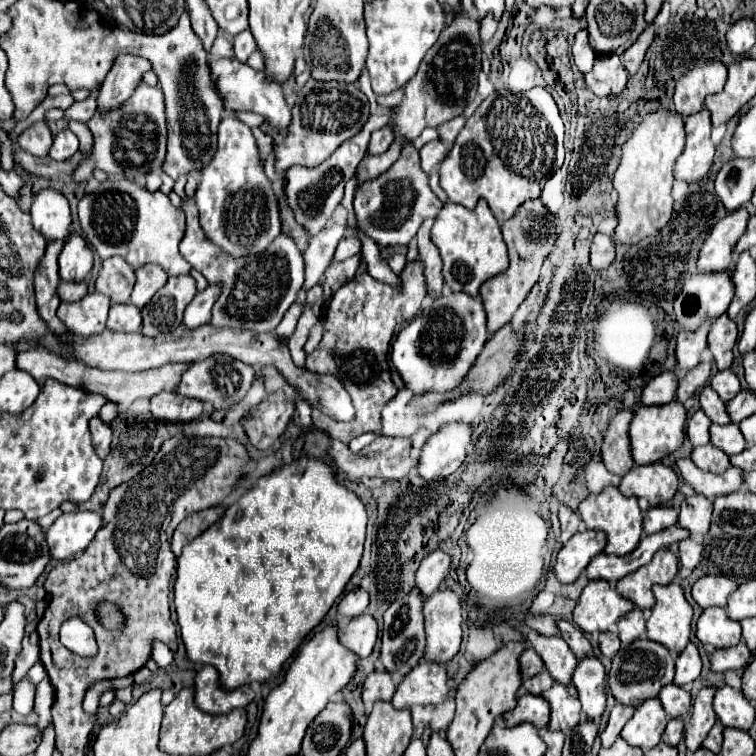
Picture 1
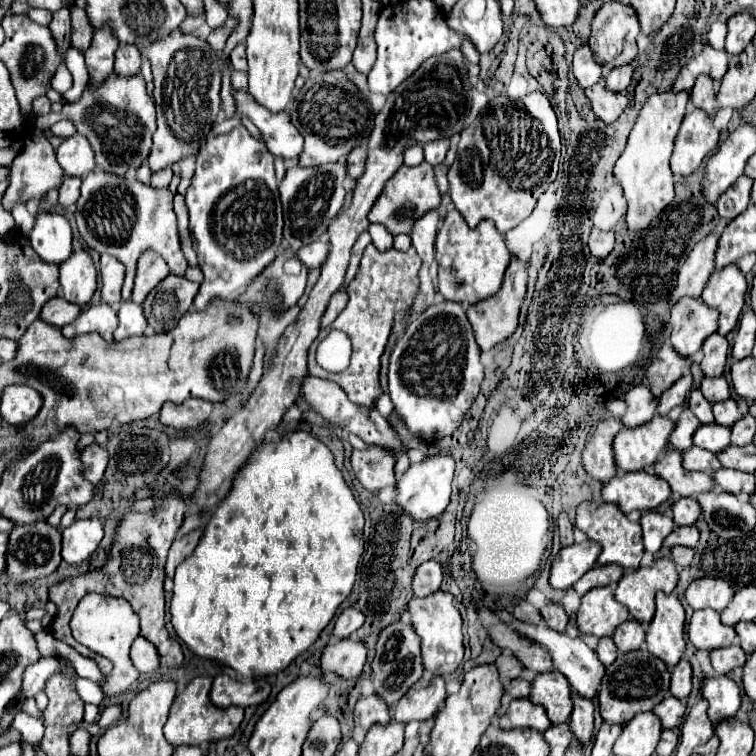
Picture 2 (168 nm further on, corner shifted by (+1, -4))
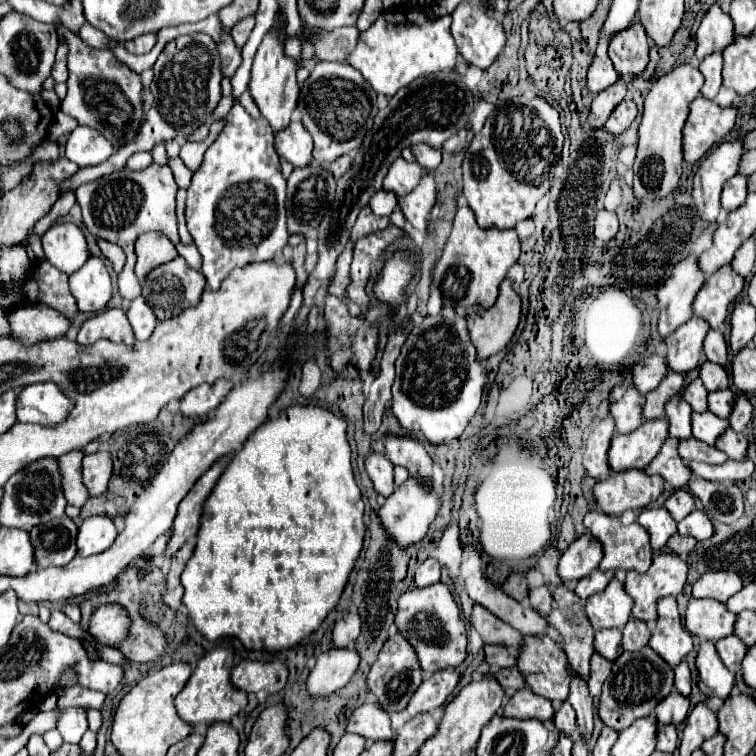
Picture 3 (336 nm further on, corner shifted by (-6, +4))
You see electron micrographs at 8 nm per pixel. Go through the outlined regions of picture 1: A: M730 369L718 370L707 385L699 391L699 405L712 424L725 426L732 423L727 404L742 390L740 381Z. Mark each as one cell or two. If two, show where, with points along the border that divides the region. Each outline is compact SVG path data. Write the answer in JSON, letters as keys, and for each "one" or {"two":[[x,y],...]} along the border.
{"A":{"two":[[708,382],[716,393],[726,404]]}}

